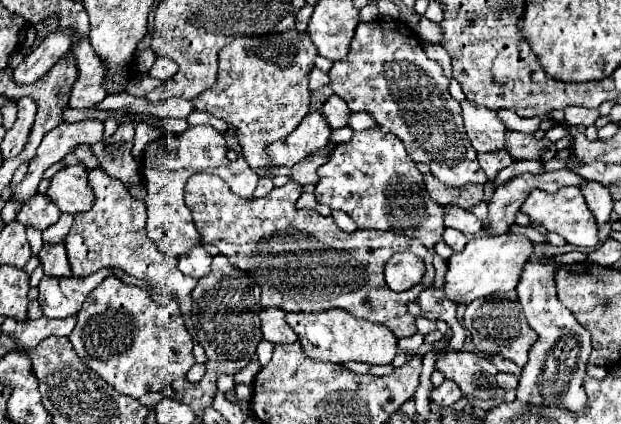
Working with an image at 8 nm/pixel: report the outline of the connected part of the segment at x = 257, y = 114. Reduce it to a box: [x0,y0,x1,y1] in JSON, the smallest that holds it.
[191,29,317,177]

